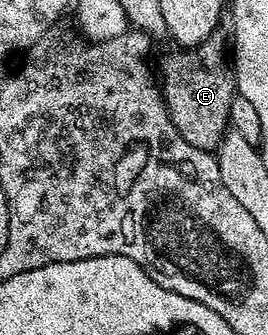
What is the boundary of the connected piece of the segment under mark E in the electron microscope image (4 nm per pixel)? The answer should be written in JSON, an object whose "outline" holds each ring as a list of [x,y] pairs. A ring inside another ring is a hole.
{"outline":[[[225,23],[219,24],[215,27],[215,31],[211,31],[211,35],[207,35],[207,39],[203,39],[203,43],[177,51],[181,53],[171,54],[162,63],[161,73],[159,69],[161,80],[159,88],[161,96],[165,98],[167,111],[171,115],[171,123],[175,123],[179,135],[183,139],[187,139],[187,143],[206,151],[216,150],[222,139],[225,138],[226,132],[230,128],[229,112],[231,111],[231,103],[233,98],[238,96],[237,80],[233,78],[233,70],[227,60],[226,50],[230,48],[230,45],[230,26]]]}

